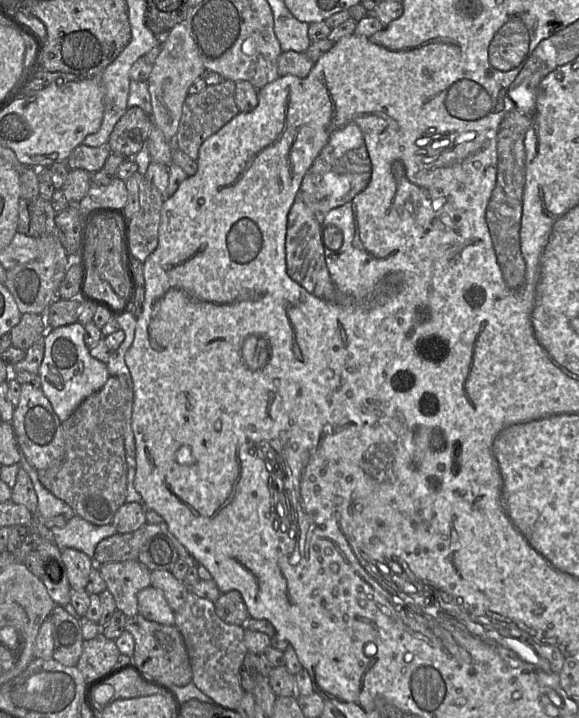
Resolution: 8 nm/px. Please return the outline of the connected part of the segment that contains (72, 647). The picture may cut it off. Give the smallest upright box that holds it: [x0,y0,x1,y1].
[50,605,83,666]

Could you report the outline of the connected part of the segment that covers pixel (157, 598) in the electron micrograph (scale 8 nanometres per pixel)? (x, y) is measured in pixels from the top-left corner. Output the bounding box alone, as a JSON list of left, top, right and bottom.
[137,585,175,625]

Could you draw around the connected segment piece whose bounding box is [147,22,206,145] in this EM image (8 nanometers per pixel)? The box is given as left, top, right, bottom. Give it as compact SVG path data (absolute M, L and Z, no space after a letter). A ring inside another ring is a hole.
M182 22L175 25L170 30L147 80L152 104L152 123L167 139L173 141L173 145L182 116L182 106L189 95L188 89L205 70L196 43L185 24Z

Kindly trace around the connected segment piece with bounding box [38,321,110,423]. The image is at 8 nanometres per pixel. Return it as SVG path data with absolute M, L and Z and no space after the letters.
M78 321L48 329L44 336L44 355L38 375L40 389L50 402L59 420L64 422L79 404L99 390L110 377L107 364L93 358L84 343L84 325Z

